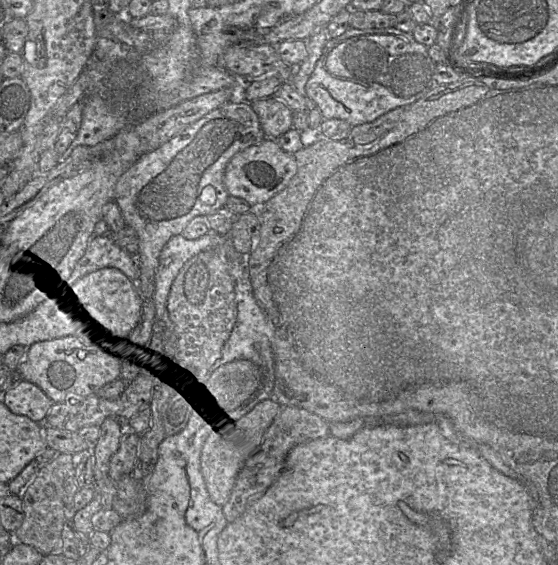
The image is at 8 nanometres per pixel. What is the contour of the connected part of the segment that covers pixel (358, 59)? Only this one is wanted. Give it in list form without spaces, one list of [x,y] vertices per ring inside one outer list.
[[[388,27],[382,29],[357,29],[350,28],[342,35],[336,38],[330,38],[323,50],[321,57],[319,58],[315,69],[306,84],[307,96],[314,102],[314,104],[321,111],[323,120],[324,119],[341,119],[350,123],[352,126],[359,126],[365,123],[373,122],[379,117],[385,115],[386,113],[402,107],[409,105],[421,97],[423,97],[427,92],[429,92],[437,84],[434,80],[436,63],[431,59],[428,53],[428,47],[424,44],[419,43],[413,36],[412,33],[404,32],[397,27]]]

